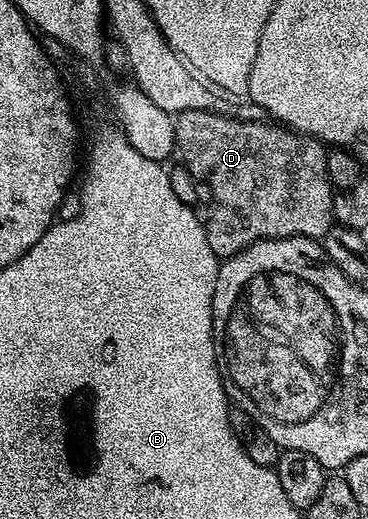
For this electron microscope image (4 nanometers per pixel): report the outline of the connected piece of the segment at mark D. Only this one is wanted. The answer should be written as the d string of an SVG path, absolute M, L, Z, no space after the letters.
M205 109L203 111L181 111L179 115L175 116L174 119L176 125L176 145L177 148L182 149L184 147L184 159L182 159L183 166L187 167L188 172L191 175L196 176L197 180L203 181L204 179L208 182L208 187L212 190L212 199L216 204L212 207L212 216L206 219L206 230L208 232L208 240L210 241L210 249L216 256L221 260L230 258L232 255L236 255L239 251L244 251L250 244L257 243L259 239L285 239L286 237L294 237L295 235L305 235L307 239L314 239L317 241L323 240L324 236L328 233L328 228L333 226L334 216L332 214L332 205L334 202L334 188L332 183L328 180L328 170L326 169L326 161L328 160L328 151L326 150L325 144L321 143L319 139L312 138L311 135L301 135L298 131L293 131L276 121L268 121L272 123L251 123L248 119L231 119L228 115L219 115L216 111L211 109Z

